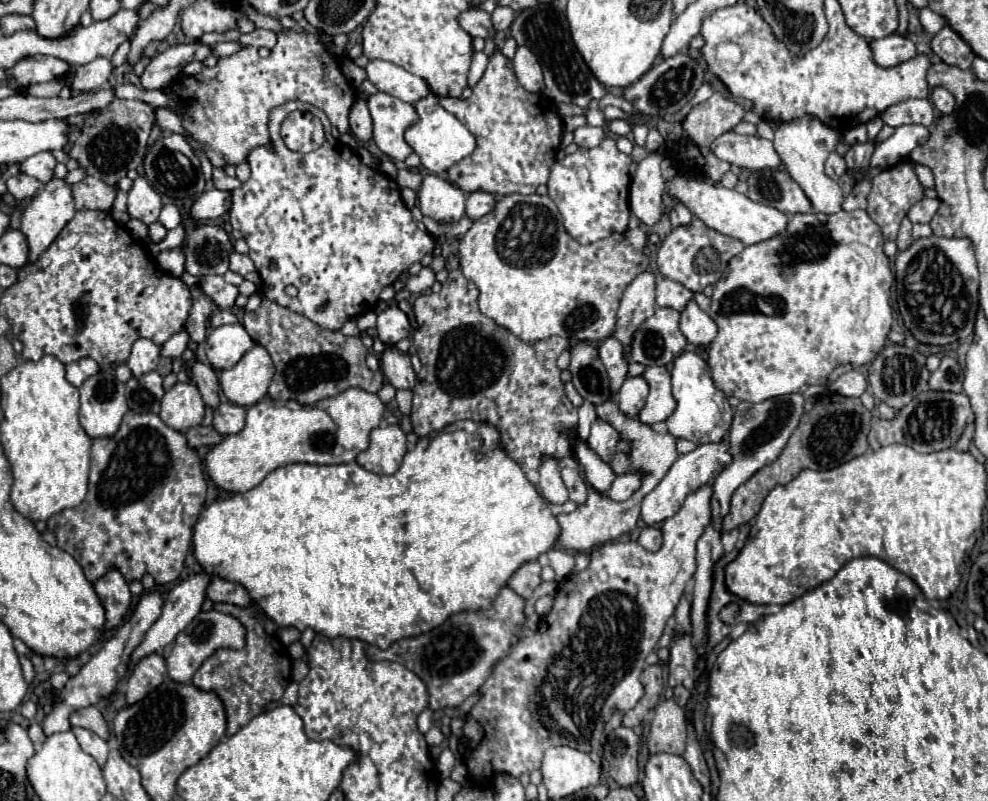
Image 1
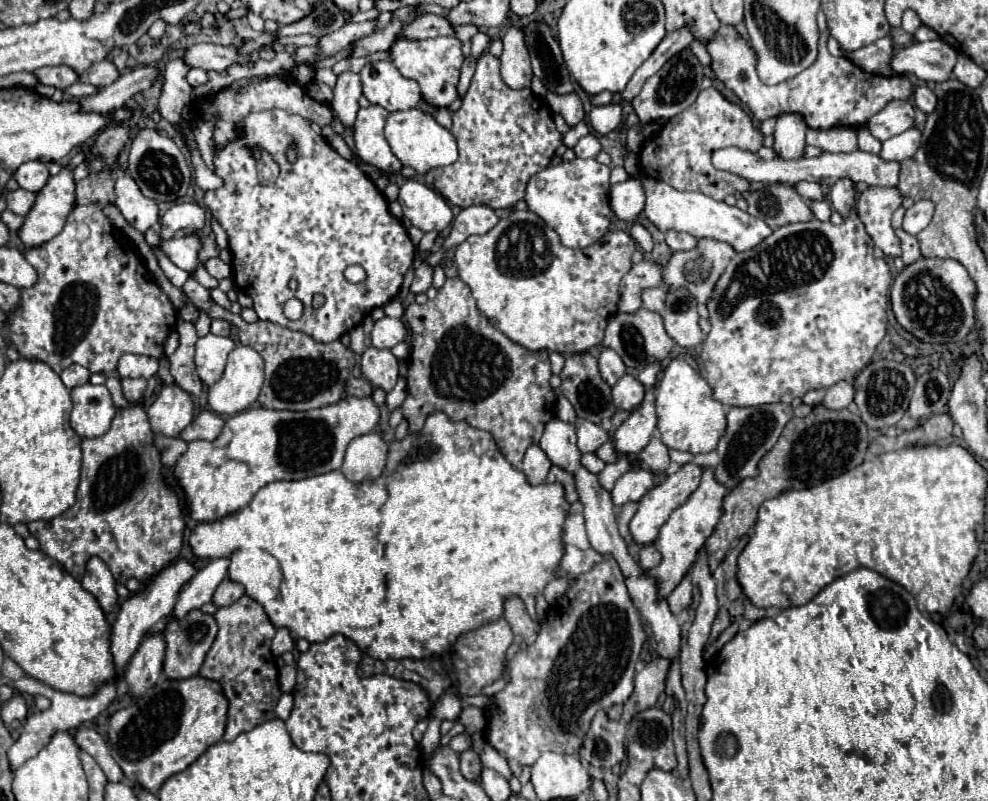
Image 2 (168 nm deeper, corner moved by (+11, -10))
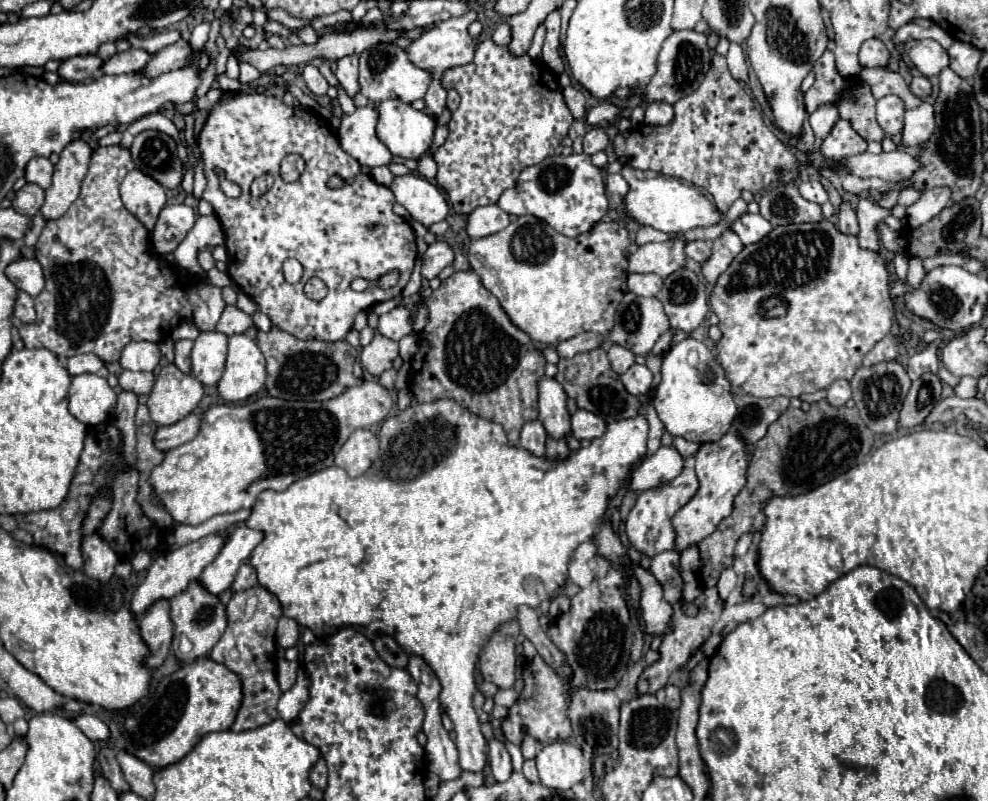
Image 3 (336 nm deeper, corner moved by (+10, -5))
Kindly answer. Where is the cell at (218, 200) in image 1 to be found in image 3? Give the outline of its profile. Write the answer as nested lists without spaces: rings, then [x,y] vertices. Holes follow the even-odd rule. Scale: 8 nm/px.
[[[186,204],[164,206],[152,232],[152,244],[156,252],[164,254],[176,250],[176,246],[184,240],[188,230],[194,226],[196,218],[196,212]]]

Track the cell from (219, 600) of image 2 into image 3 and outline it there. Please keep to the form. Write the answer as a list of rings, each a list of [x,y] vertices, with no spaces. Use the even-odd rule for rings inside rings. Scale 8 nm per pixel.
[[[242,564],[236,578],[234,578],[234,582],[232,582],[232,586],[230,586],[230,590],[232,590],[232,594],[236,594],[236,592],[248,590],[248,588],[252,588],[256,584],[258,584],[258,580],[256,580],[254,568],[250,564]]]

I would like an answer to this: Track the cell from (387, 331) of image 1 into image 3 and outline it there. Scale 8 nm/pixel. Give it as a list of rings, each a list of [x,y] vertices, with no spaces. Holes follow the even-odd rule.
[[[396,306],[388,314],[382,314],[378,320],[378,332],[390,340],[400,340],[412,334],[410,312],[404,306]]]

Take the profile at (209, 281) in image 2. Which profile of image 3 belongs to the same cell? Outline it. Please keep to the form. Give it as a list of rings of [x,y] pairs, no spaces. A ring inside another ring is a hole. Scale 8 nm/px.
[[[212,268],[210,272],[206,272],[206,276],[208,276],[208,282],[210,282],[210,284],[220,286],[220,288],[224,288],[224,286],[230,286],[230,284],[232,284],[230,276],[228,276],[228,274],[224,274],[224,272],[220,272],[220,270],[216,270],[216,268]]]

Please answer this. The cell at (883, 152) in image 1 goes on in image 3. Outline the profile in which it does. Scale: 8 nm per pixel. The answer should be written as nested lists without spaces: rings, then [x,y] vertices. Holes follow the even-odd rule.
[[[922,102],[918,108],[908,110],[904,116],[902,146],[922,146],[934,132],[934,108]]]

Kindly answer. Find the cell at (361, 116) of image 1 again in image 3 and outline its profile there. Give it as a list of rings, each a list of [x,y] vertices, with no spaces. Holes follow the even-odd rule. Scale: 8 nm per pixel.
[[[344,56],[338,60],[338,70],[334,72],[340,86],[346,90],[350,98],[354,98],[360,92],[358,84],[358,56]]]

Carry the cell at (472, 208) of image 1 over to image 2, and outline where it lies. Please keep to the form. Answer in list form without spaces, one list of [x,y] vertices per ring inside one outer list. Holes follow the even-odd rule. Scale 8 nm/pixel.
[[[471,205],[467,209],[463,209],[455,219],[453,219],[453,227],[451,227],[451,235],[445,239],[443,249],[435,255],[431,255],[427,261],[431,265],[439,265],[443,251],[447,251],[453,245],[463,243],[467,237],[471,235],[485,235],[489,233],[489,229],[493,229],[493,225],[497,225],[499,217],[497,213],[487,207],[487,205]]]

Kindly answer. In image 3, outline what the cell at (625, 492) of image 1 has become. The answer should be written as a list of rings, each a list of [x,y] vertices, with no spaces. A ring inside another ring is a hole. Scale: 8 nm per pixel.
[[[660,446],[656,454],[644,458],[632,472],[628,480],[628,488],[636,492],[644,492],[656,488],[660,484],[668,484],[678,476],[684,468],[682,456],[674,448]]]

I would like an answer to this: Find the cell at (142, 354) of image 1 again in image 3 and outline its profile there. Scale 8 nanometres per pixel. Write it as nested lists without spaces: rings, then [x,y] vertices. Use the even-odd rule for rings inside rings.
[[[130,342],[122,350],[120,366],[126,370],[152,372],[160,362],[160,350],[154,342]]]

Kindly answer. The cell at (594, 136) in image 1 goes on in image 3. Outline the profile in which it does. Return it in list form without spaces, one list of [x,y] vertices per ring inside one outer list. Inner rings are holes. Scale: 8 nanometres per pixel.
[[[590,128],[586,132],[582,144],[584,144],[584,154],[590,154],[592,156],[592,154],[596,154],[596,152],[600,152],[600,150],[606,148],[608,136],[606,136],[606,132],[602,128]]]

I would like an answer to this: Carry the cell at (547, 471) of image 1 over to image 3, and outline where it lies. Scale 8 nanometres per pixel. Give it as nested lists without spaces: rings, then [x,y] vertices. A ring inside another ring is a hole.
[[[528,422],[522,428],[522,436],[520,436],[520,448],[528,450],[534,456],[544,456],[544,448],[546,448],[546,432],[542,428],[542,424],[536,422]]]

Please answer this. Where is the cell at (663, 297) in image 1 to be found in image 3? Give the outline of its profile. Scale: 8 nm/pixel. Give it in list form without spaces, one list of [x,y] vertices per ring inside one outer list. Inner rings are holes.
[[[630,274],[628,276],[628,290],[646,298],[658,296],[658,292],[662,290],[662,284],[664,284],[662,278],[654,274]]]

